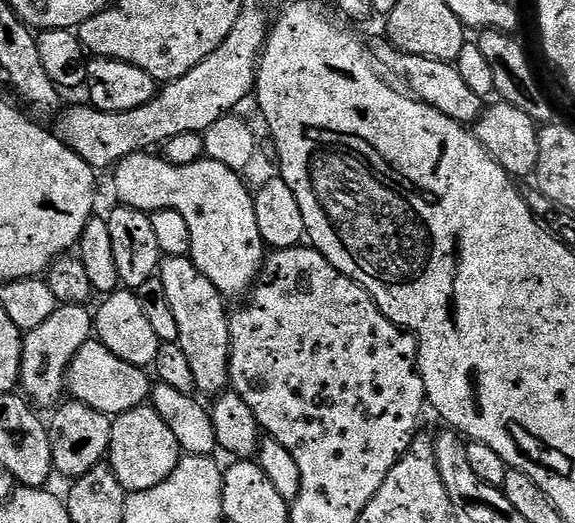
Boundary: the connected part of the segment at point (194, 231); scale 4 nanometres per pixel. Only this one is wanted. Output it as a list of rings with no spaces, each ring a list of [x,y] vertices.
[[[147,151],[135,152],[133,156],[128,156],[126,159],[120,161],[114,169],[114,175],[116,175],[116,196],[120,199],[117,201],[119,201],[123,207],[136,208],[139,212],[149,214],[157,212],[158,210],[174,210],[178,214],[182,214],[182,218],[186,218],[186,222],[190,226],[190,242],[192,243],[192,251],[190,253],[191,260],[194,266],[217,287],[223,297],[231,298],[231,296],[241,296],[241,298],[244,298],[251,293],[254,285],[261,279],[262,269],[266,264],[266,245],[262,234],[258,234],[258,218],[254,214],[253,193],[250,191],[250,188],[248,192],[247,186],[240,181],[240,179],[242,179],[241,173],[236,172],[233,168],[222,166],[222,162],[214,162],[207,158],[199,160],[198,162],[190,162],[190,166],[178,166],[177,164],[170,163],[169,160],[165,160],[163,155],[153,154],[151,151]]]

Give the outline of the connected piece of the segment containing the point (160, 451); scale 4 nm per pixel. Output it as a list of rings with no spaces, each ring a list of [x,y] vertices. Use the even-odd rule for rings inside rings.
[[[141,406],[112,420],[106,460],[114,470],[118,482],[124,487],[125,493],[150,490],[166,482],[166,478],[174,474],[181,457],[182,449],[178,438],[174,438],[174,430],[166,426],[166,422],[156,413],[155,408]]]

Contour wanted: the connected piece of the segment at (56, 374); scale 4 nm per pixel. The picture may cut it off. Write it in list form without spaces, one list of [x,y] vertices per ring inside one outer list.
[[[60,304],[54,314],[50,314],[50,318],[42,322],[42,326],[38,326],[38,330],[30,330],[23,337],[19,387],[33,405],[56,406],[61,403],[60,395],[65,395],[68,368],[72,359],[76,357],[81,346],[94,336],[94,316],[88,310],[82,304]]]

